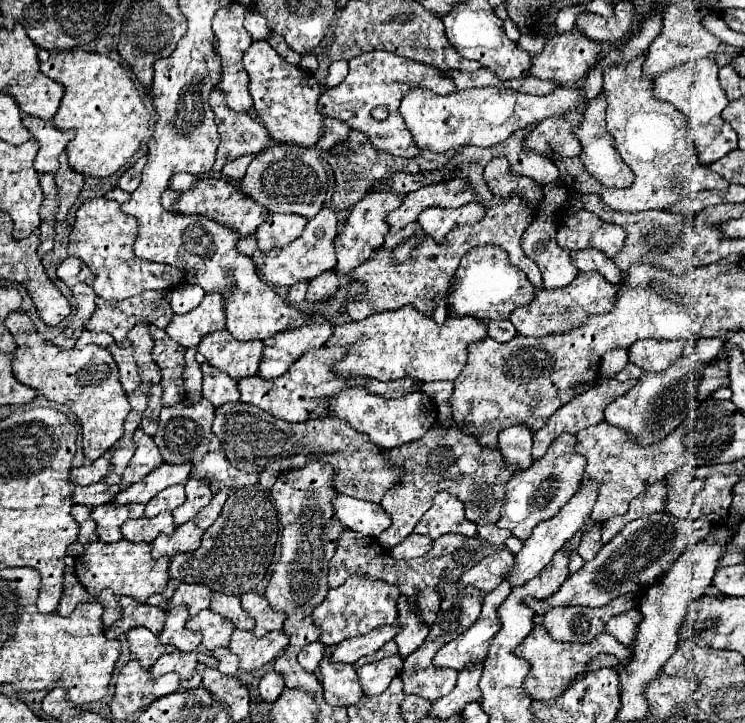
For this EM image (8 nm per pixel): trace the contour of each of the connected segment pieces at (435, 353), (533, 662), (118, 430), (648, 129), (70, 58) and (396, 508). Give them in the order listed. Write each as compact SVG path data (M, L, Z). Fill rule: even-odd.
M404 306L396 312L372 314L360 322L344 322L334 326L326 346L342 346L344 358L334 362L334 372L348 378L368 376L382 382L398 378L414 378L418 382L456 380L466 366L468 344L486 338L486 326L476 318L446 318L444 326L436 326L432 318L422 316L412 306Z
M536 620L532 632L524 638L522 644L516 646L514 654L520 656L524 660L530 662L530 672L524 678L524 692L528 692L528 696L532 700L550 700L560 696L560 692L564 690L564 686L576 678L576 674L580 674L580 670L584 670L584 666L598 654L612 654L616 658L620 658L622 664L628 662L628 658L632 658L632 648L620 644L616 638L612 638L610 634L602 632L598 634L592 642L588 644L568 644L568 642L556 642L548 636L548 632L542 628L542 622Z
M12 312L4 324L12 332L18 346L12 358L14 378L38 390L44 398L66 404L82 426L84 456L88 460L100 458L124 434L124 420L130 412L130 404L126 400L126 392L120 386L120 374L112 354L106 348L94 344L82 350L64 350L44 342L24 312Z
M644 54L626 62L608 66L602 74L604 78L604 92L608 100L606 122L608 132L616 138L616 148L630 170L636 174L636 180L630 188L606 188L596 182L578 158L560 158L556 162L560 170L560 180L564 186L574 188L576 192L594 192L600 194L604 204L612 210L620 212L644 212L644 210L666 210L670 204L678 202L686 196L696 196L700 190L712 192L726 192L728 182L712 172L710 168L702 166L696 154L692 154L688 146L688 122L680 110L672 104L664 104L654 98L652 94L652 78L644 78L640 74L640 66L644 64Z
M84 50L52 52L50 58L40 64L40 70L48 78L52 78L64 86L62 104L60 104L52 122L58 130L76 130L76 138L72 142L68 142L68 146L66 146L68 164L84 176L94 176L94 178L112 176L136 154L142 138L148 134L148 122L150 122L150 112L144 106L128 70L122 64L110 60L108 56L96 54L96 52L90 54Z
M434 424L424 438L392 450L384 450L388 466L402 468L402 474L392 490L384 494L382 508L392 516L392 526L378 536L380 546L392 548L400 544L412 528L420 522L424 512L432 506L434 494L446 490L454 494L466 508L466 518L474 524L496 524L500 508L504 504L504 482L512 472L504 466L504 458L498 450L486 450L478 446L474 436L460 432L458 428L444 428Z

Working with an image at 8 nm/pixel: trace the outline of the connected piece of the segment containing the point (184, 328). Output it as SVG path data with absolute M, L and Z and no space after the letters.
M206 294L202 304L198 308L194 308L192 312L184 314L184 316L174 316L172 322L166 328L166 334L176 340L180 346L188 348L188 346L198 346L200 338L214 332L214 330L224 330L224 308L222 308L222 298L218 294Z

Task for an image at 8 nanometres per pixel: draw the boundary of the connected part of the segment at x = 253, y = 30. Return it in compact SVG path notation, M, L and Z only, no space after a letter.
M248 10L246 12L244 28L250 32L250 36L254 40L264 40L268 34L272 34L272 30L268 30L268 26L266 26L266 18L258 10Z

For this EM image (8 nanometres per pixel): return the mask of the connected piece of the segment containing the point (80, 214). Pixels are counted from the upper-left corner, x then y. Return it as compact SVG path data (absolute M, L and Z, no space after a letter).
M108 198L84 200L76 212L76 222L68 240L68 254L80 258L86 266L92 268L94 286L92 290L104 300L126 300L130 296L142 294L144 290L174 288L182 282L182 270L176 270L168 264L154 264L140 260L132 244L136 240L136 220L120 210L120 204Z

